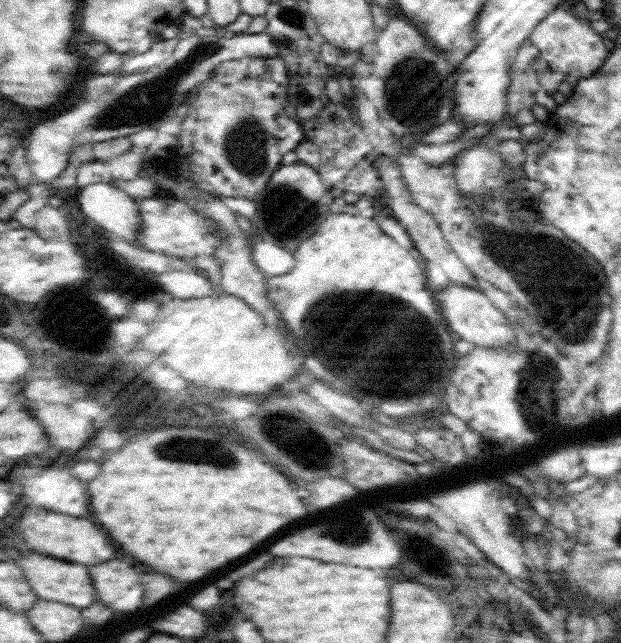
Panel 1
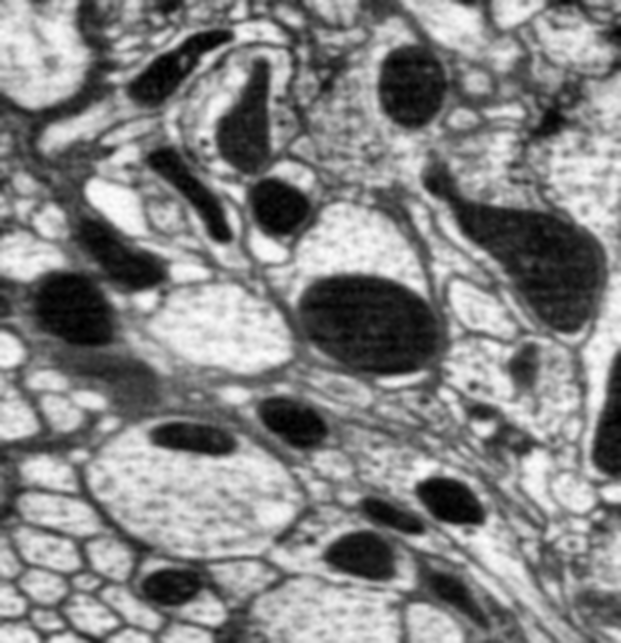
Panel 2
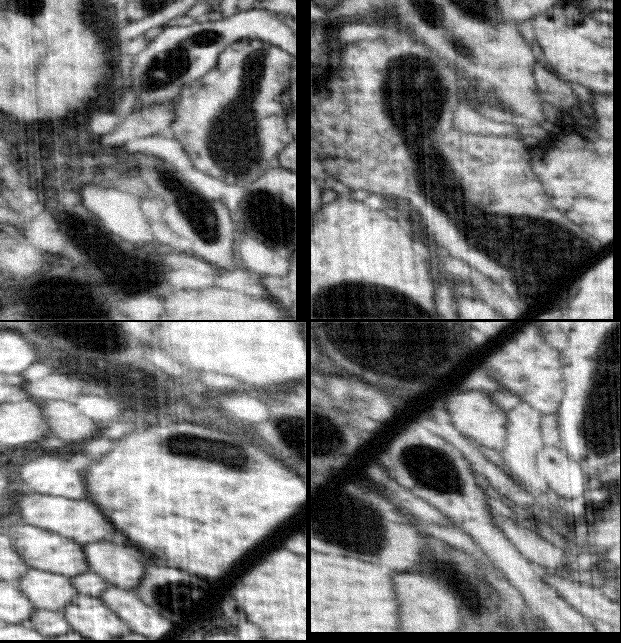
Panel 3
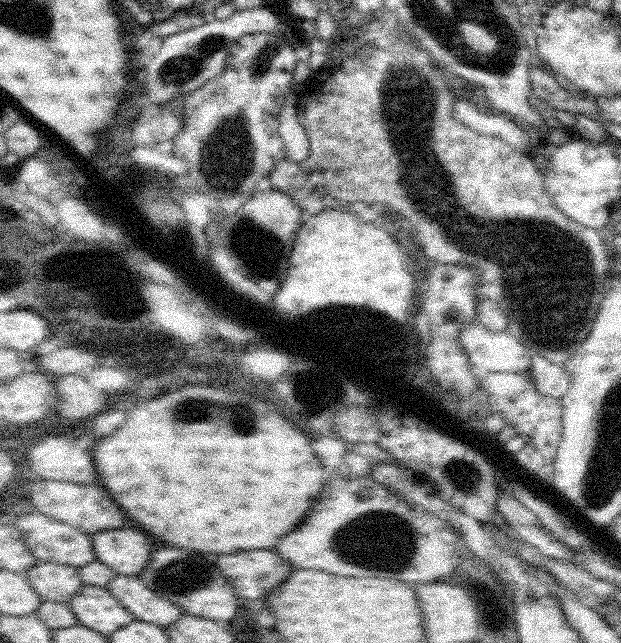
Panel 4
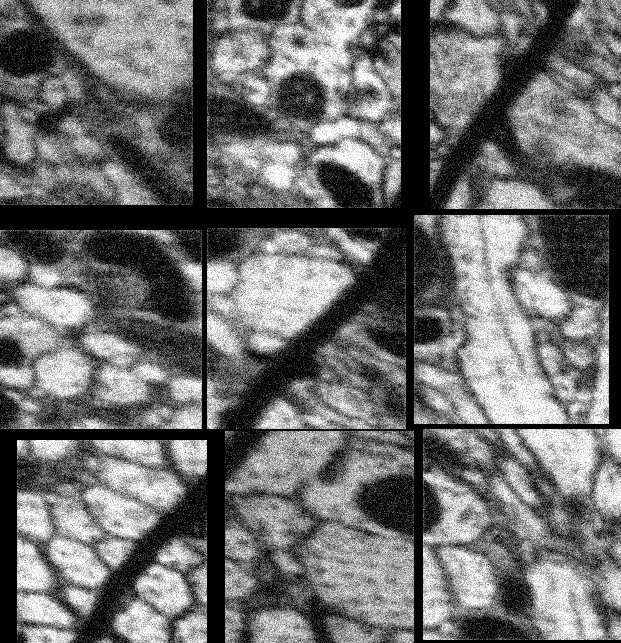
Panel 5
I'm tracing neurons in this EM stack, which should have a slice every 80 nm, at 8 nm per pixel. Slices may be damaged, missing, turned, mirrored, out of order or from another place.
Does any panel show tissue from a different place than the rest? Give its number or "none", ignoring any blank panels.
none

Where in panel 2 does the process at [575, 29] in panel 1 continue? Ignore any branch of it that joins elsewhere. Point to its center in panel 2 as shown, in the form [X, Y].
[568, 37]

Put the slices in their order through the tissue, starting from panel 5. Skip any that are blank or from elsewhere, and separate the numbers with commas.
5, 4, 3, 2, 1

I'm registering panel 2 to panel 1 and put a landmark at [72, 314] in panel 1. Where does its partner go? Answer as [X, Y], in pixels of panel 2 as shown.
[68, 305]

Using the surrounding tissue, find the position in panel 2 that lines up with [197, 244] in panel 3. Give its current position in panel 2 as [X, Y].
[204, 237]

